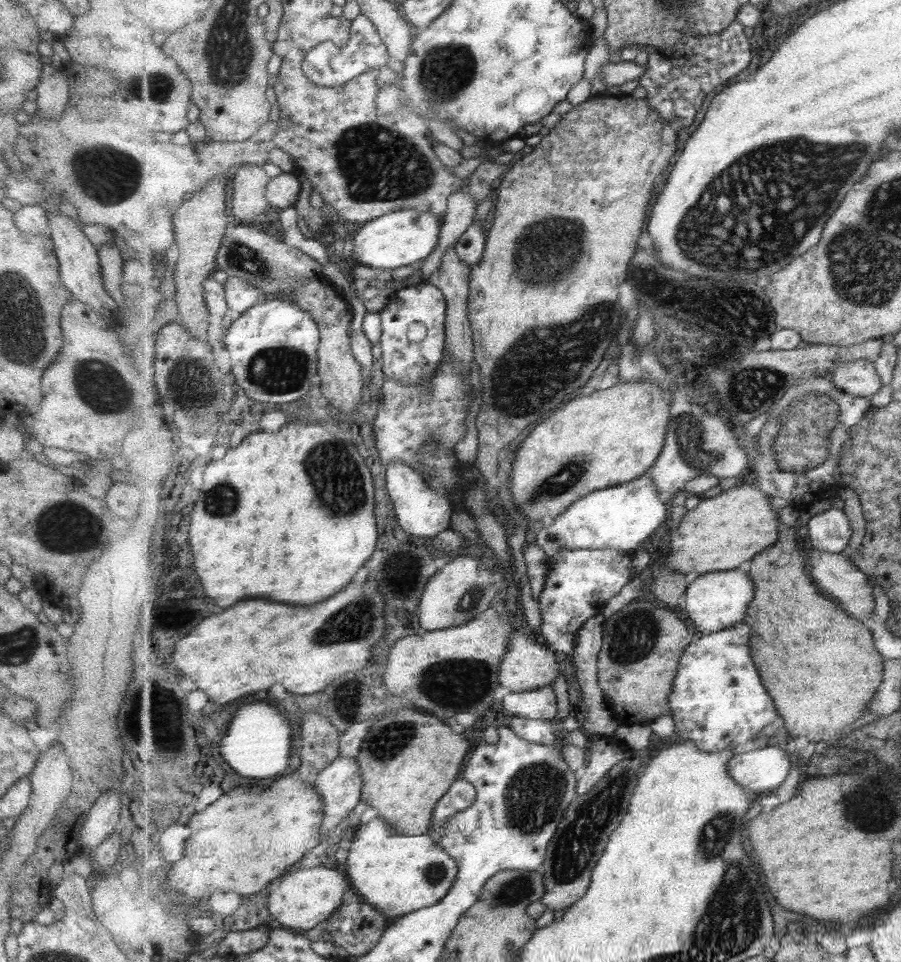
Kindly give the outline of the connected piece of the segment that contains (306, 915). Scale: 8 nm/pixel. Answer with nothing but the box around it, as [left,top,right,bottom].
[269,865,352,931]

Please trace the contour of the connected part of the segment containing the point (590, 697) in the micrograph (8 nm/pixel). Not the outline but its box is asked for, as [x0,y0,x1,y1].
[573,614,619,737]

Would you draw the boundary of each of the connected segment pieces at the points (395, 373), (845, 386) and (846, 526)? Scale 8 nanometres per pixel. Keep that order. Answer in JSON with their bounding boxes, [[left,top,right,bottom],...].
[[379,281,448,388],[829,360,885,398],[808,508,853,554]]

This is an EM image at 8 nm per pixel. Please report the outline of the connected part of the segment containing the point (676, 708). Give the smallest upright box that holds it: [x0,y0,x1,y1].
[669,622,782,752]

